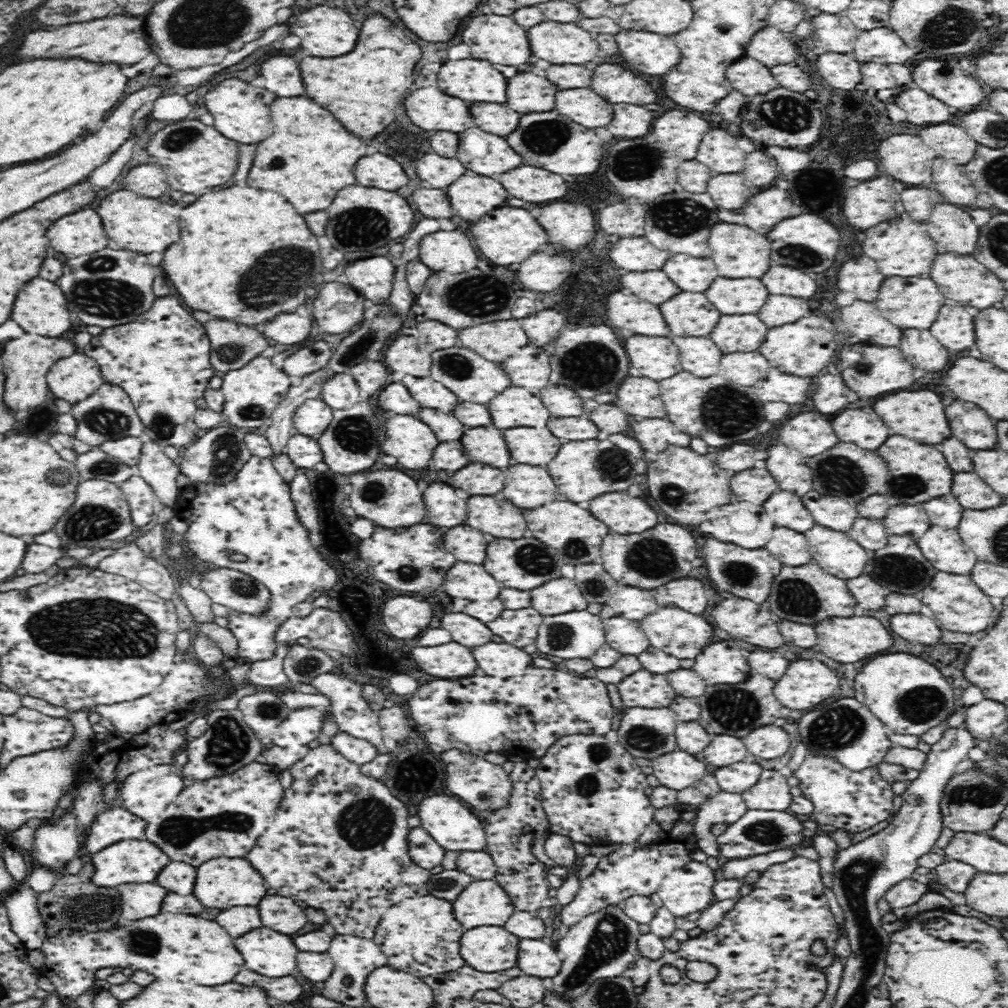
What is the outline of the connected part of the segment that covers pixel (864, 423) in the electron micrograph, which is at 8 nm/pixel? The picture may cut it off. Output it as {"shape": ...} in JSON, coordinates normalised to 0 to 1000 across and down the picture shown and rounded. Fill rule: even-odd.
{"shape":[[[841,405],[835,407],[827,417],[827,429],[835,438],[850,440],[859,446],[869,446],[883,433],[877,419],[863,405]]]}

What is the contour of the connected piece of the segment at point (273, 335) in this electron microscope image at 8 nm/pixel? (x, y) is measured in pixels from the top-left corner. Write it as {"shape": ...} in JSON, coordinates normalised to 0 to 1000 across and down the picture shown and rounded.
{"shape":[[[276,310],[270,317],[255,321],[253,324],[269,340],[275,344],[284,341],[296,341],[308,331],[308,314],[302,314],[294,310]]]}

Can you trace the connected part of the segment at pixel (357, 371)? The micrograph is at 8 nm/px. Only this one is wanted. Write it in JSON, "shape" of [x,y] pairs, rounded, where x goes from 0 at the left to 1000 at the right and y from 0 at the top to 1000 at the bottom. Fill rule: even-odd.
{"shape":[[[360,357],[357,361],[347,365],[347,372],[355,382],[359,397],[364,397],[375,387],[380,387],[388,378],[387,369],[379,359]]]}

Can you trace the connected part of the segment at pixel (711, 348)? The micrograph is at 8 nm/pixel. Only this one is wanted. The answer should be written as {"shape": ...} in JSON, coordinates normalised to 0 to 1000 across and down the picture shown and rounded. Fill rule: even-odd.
{"shape":[[[672,333],[667,336],[673,345],[679,368],[692,375],[702,375],[713,370],[717,350],[704,334]]]}

